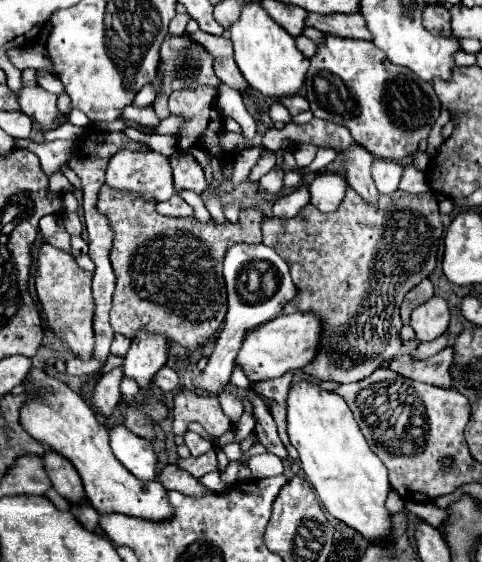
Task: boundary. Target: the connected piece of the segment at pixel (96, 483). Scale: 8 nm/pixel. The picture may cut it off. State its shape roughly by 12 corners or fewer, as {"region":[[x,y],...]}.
{"region":[[35,366],[21,426],[65,456],[99,514],[171,518],[167,490],[115,460],[107,428]]}

